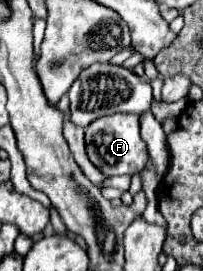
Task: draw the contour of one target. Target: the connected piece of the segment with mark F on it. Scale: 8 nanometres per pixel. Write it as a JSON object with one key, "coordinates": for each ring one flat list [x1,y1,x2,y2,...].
{"coordinates":[[111,114,93,120,85,130,85,144,89,160,105,176,119,176,119,174,133,176,141,172,149,162,147,144,139,136,139,116,135,114]]}

